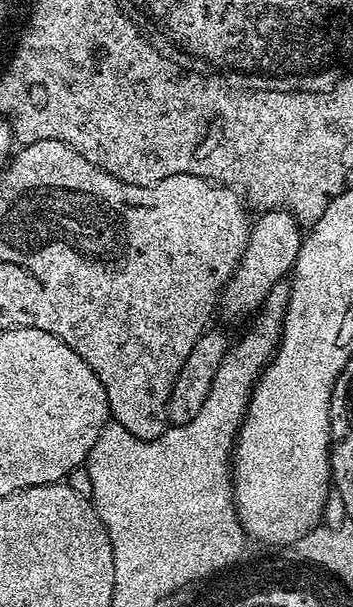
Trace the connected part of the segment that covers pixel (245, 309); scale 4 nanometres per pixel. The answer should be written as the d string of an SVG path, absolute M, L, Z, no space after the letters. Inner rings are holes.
M267 209L257 214L256 220L250 226L248 243L244 247L244 255L238 260L236 271L231 275L230 282L222 291L220 313L230 321L238 321L241 317L249 318L261 309L264 299L274 292L275 285L281 285L291 276L296 259L300 255L300 247L304 236L303 226L298 224L287 209Z

